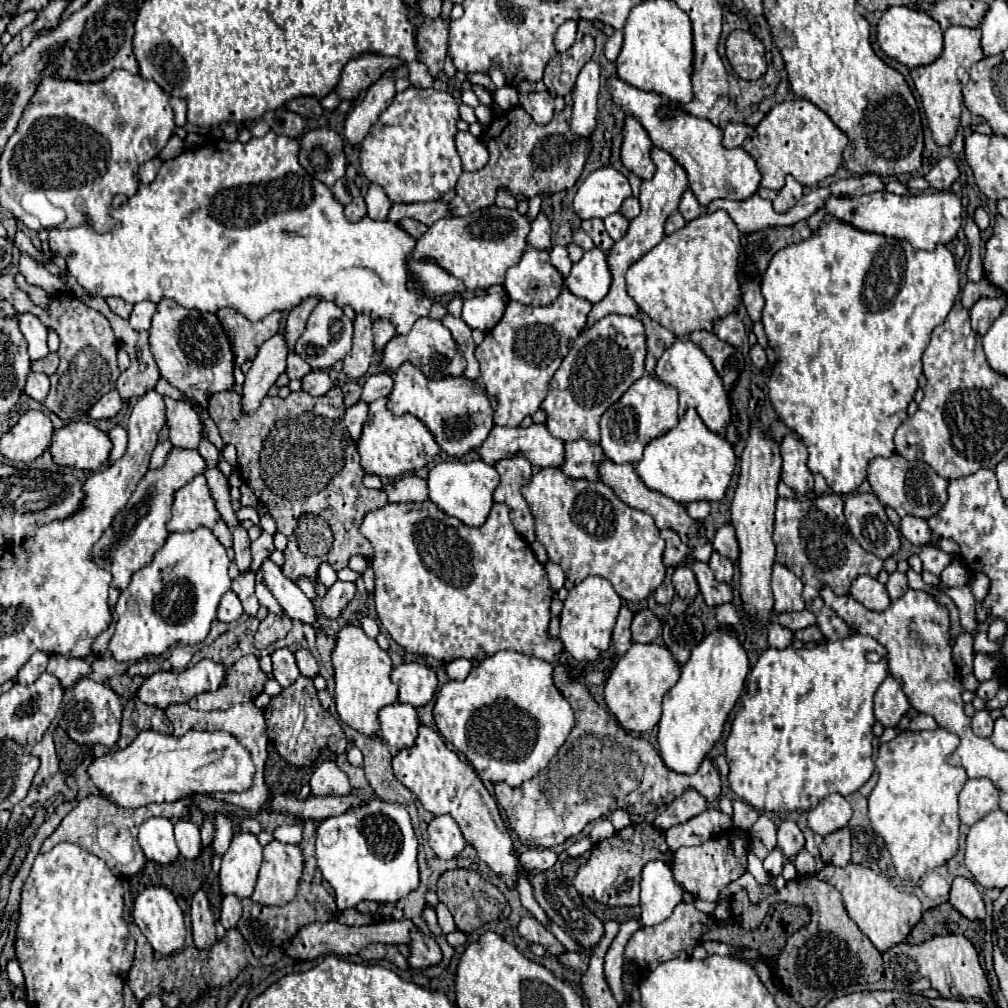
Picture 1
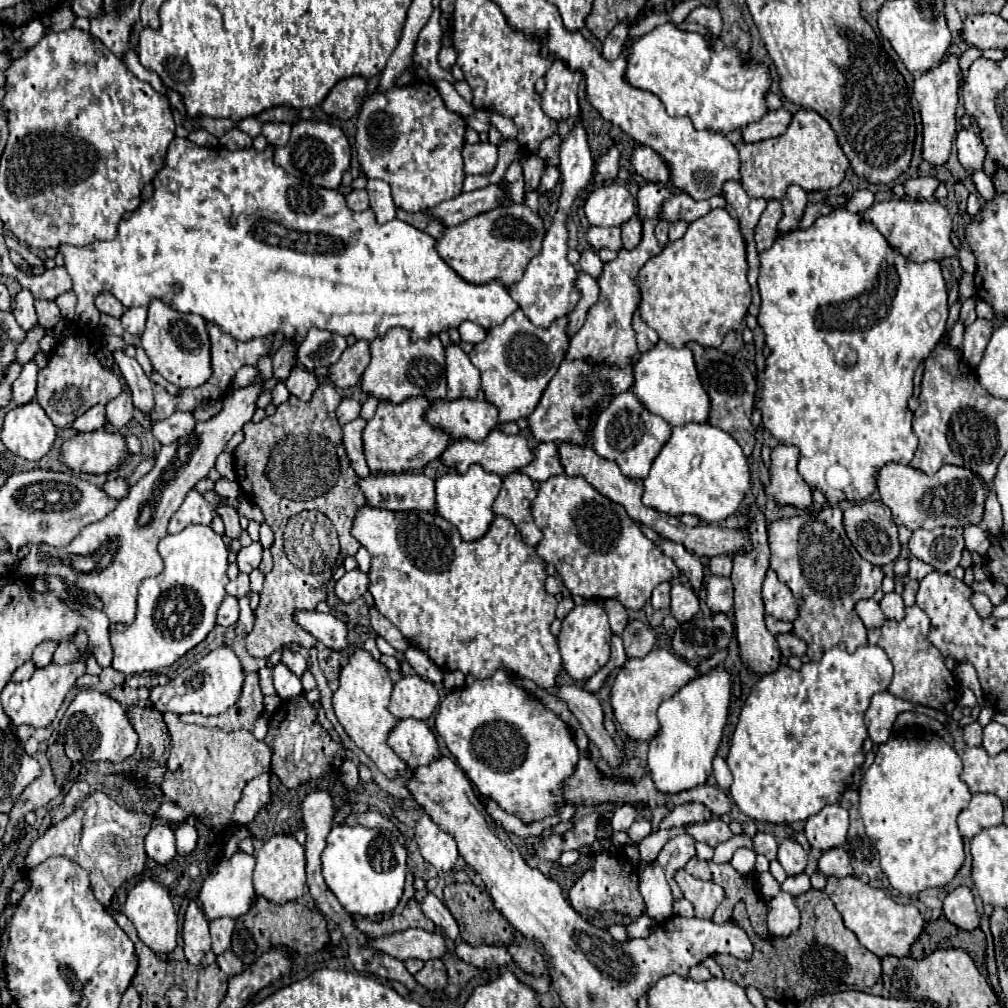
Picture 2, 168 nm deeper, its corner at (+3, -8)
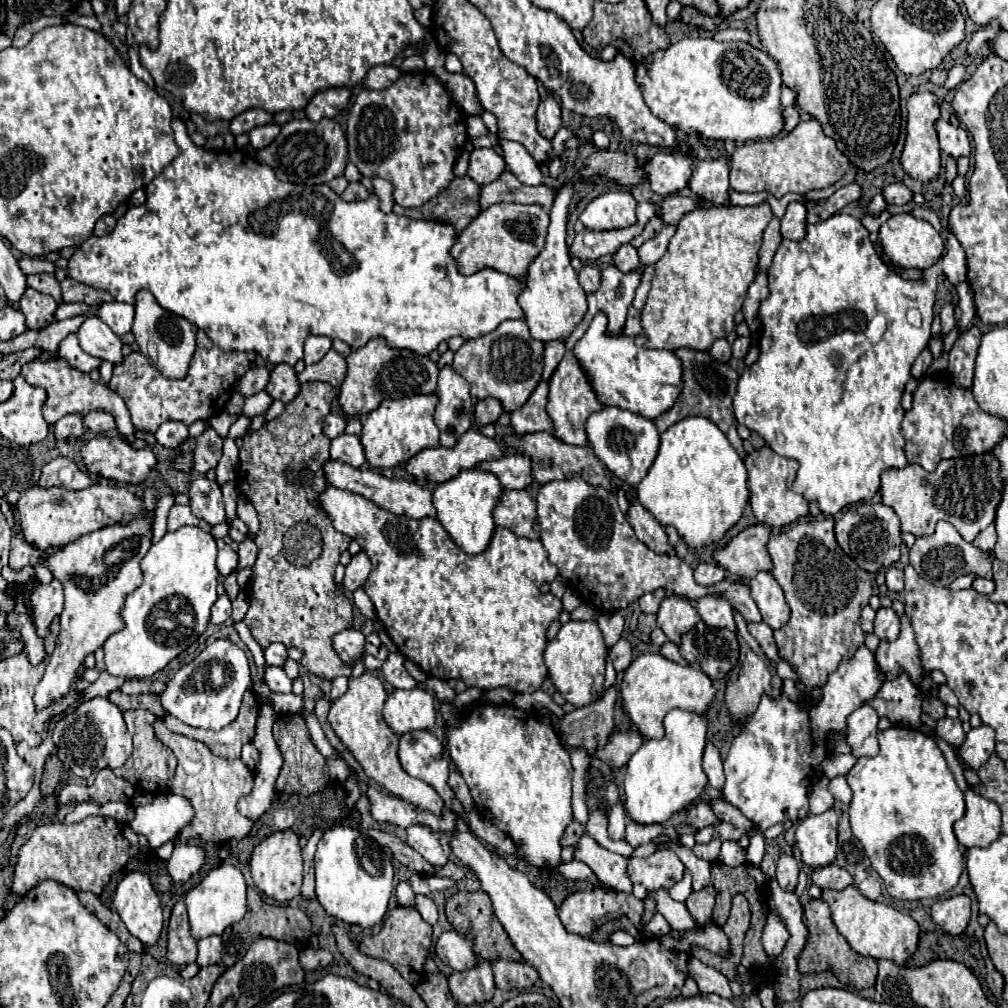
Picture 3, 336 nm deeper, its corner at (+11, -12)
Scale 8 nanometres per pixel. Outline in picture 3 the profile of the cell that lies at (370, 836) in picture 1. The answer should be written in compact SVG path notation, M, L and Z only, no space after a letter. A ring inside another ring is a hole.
M332 827L324 831L318 841L314 865L316 899L330 917L348 925L358 925L362 929L374 927L382 921L392 895L394 869L390 855L386 855L382 847L372 841L372 837L364 837L352 827Z

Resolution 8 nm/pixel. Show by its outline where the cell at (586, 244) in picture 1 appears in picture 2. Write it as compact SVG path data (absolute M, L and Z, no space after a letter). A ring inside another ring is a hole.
M584 249L584 251L580 253L578 265L580 265L580 269L582 269L584 273L588 273L588 275L592 275L592 277L598 277L598 275L602 273L602 261L600 261L600 257L596 255L594 249Z

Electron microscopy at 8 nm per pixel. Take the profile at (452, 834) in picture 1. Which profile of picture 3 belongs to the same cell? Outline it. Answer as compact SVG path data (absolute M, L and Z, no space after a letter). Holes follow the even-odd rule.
M410 825L408 827L408 845L414 851L418 851L434 867L444 867L448 861L446 853L442 851L442 845L438 843L438 837L426 825Z

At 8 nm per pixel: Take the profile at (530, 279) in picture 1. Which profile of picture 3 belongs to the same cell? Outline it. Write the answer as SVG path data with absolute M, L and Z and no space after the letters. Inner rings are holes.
M564 183L554 199L550 209L550 227L546 237L544 251L530 263L528 275L524 277L526 289L520 293L518 303L526 315L526 323L530 327L530 335L542 343L564 341L576 329L586 313L586 293L578 283L578 275L570 265L568 245L566 245L566 219L568 205L572 199L572 183Z

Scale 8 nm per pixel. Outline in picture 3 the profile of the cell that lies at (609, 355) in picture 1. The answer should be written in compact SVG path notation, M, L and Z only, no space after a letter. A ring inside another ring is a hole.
M540 381L530 399L516 411L510 413L510 425L516 435L548 431L552 433L552 421L546 415L546 397L548 397L548 383Z

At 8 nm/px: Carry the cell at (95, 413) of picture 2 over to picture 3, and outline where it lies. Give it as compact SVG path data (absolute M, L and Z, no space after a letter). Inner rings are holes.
M64 415L62 419L56 421L54 425L54 437L56 439L68 439L68 437L82 437L84 433L84 423L80 415Z

